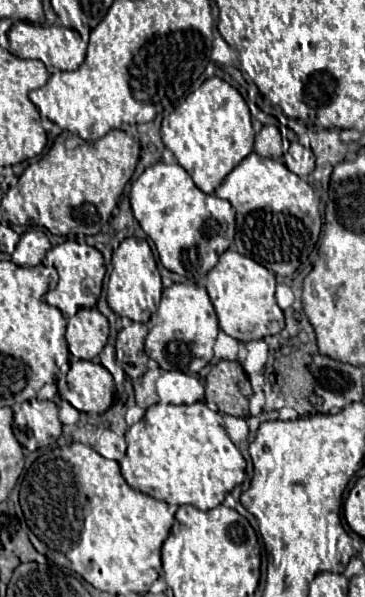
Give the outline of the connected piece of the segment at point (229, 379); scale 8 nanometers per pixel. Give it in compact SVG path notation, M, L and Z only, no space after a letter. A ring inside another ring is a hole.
M219 360L209 368L205 380L205 400L213 400L221 414L239 418L249 416L249 398L253 390L239 362Z

